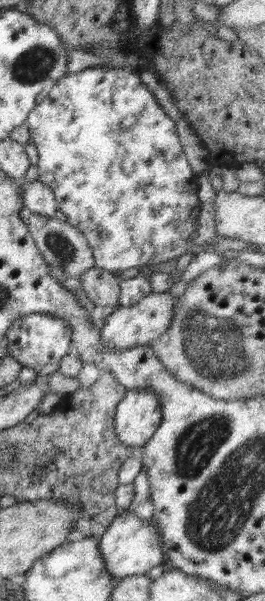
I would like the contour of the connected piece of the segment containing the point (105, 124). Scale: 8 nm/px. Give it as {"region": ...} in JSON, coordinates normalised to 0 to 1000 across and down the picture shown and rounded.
{"region":[[[381,108],[234,126],[174,156],[174,163],[132,175],[102,196],[98,210],[113,221],[113,238],[143,250],[140,298],[200,319],[219,349],[253,359],[249,368],[321,391],[355,419],[358,444],[426,454],[430,449],[487,449],[487,446],[517,446],[547,439],[608,439],[608,436],[672,429],[725,414],[725,394],[747,378],[758,339],[743,324],[751,316],[743,290],[728,286],[698,260],[660,203],[619,186],[570,150],[528,133],[517,120],[487,111],[434,113]]]}

